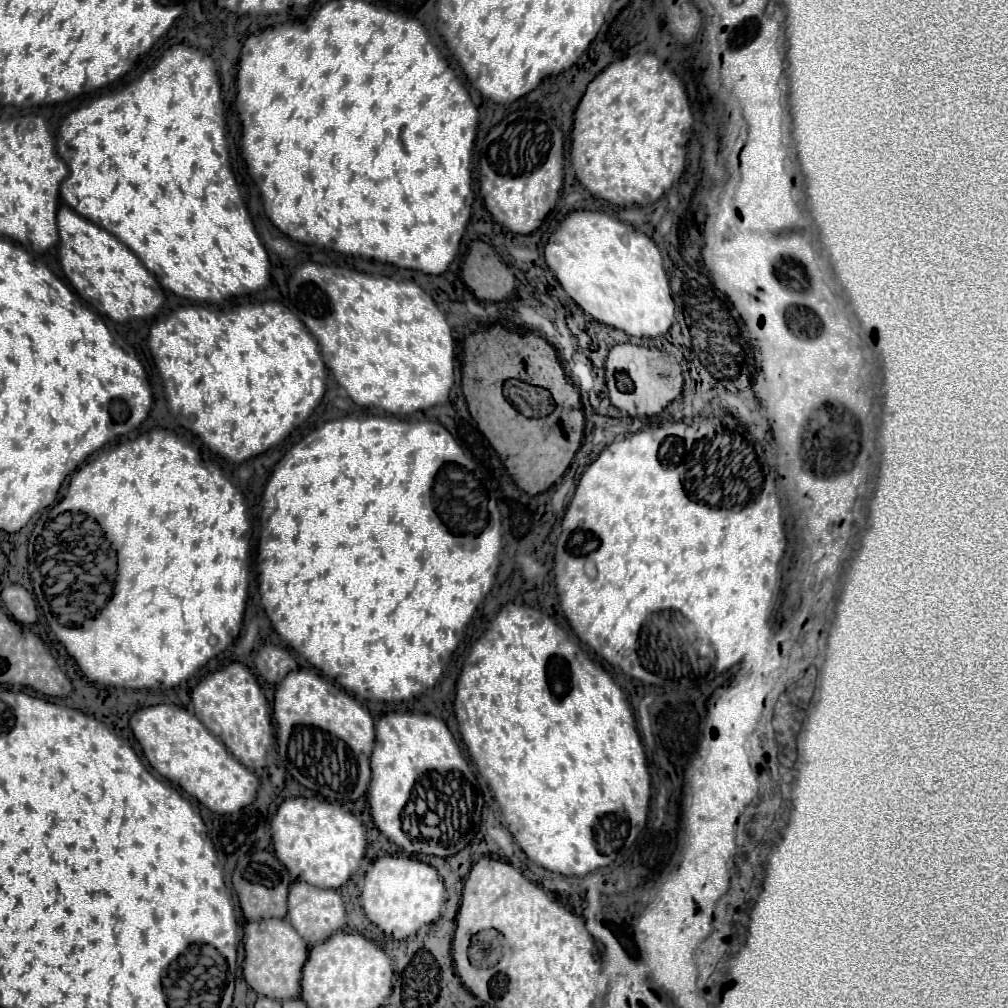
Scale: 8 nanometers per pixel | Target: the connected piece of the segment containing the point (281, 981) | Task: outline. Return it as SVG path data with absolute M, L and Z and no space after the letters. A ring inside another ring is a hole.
M265 920L265 922L249 922L245 926L245 962L243 976L245 982L261 996L271 1000L291 1000L301 994L301 970L307 960L307 942L291 928L287 920Z

